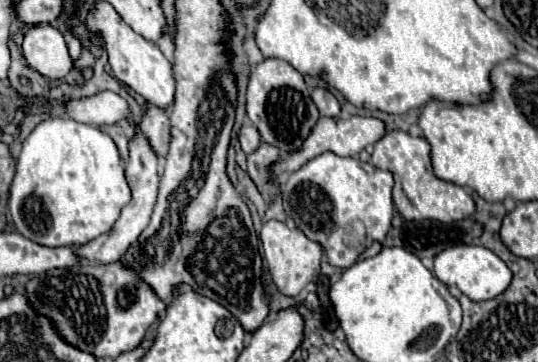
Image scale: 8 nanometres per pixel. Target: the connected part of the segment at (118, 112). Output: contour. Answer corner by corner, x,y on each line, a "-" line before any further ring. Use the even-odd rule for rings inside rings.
99,92
83,100
71,100
67,108
71,118
91,126
97,126
97,122
129,122
133,118
127,100
123,100
115,92

